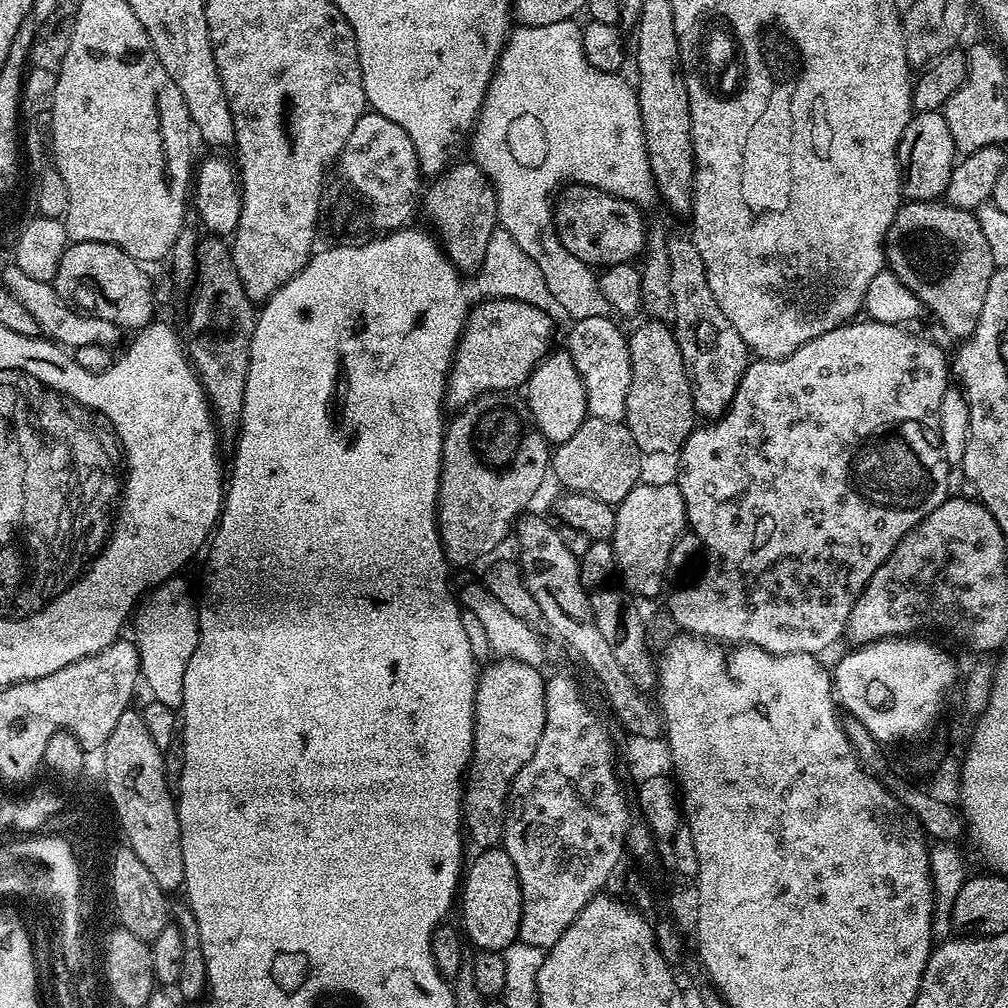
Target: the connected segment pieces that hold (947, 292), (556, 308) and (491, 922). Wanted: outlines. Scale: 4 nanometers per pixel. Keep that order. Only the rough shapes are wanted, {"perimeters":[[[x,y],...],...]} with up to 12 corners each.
{"perimeters":[[[901,203],[887,267],[952,336],[994,265],[975,211]],[[497,227],[476,273],[488,298],[569,319],[538,264]],[[503,847],[462,876],[462,932],[477,949],[517,943],[524,899]]]}

